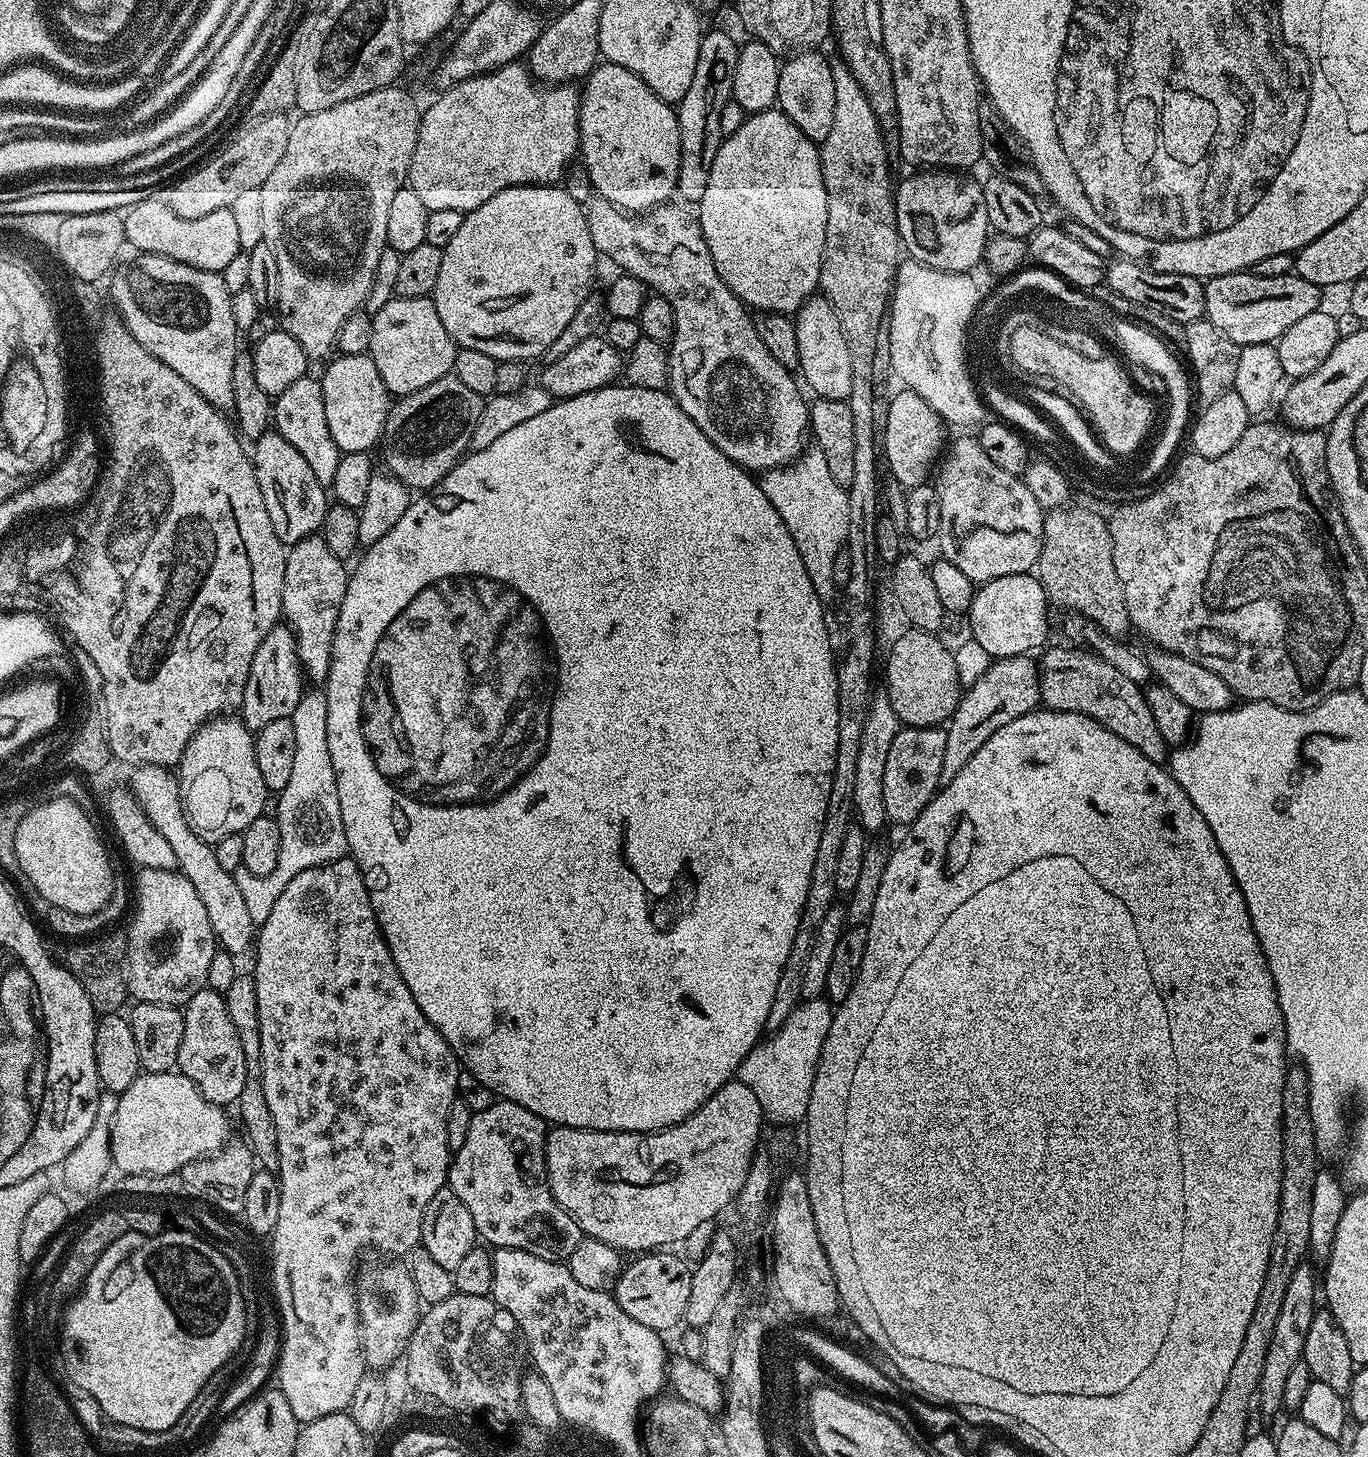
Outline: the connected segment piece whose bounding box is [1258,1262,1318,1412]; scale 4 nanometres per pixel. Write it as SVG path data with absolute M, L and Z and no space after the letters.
M1305 1262L1294 1270L1290 1283L1286 1286L1286 1295L1282 1302L1278 1319L1274 1325L1274 1334L1270 1337L1270 1346L1266 1346L1266 1363L1262 1366L1262 1378L1258 1389L1258 1408L1264 1412L1281 1411L1284 1408L1282 1389L1286 1386L1286 1378L1290 1369L1298 1366L1304 1358L1306 1334L1310 1331L1310 1322L1314 1322L1314 1314L1318 1311L1318 1272Z

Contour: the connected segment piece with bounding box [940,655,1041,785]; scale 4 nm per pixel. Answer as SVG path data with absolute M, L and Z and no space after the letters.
M1031 655L993 659L986 674L963 689L954 714L946 721L946 758L942 758L941 785L948 784L958 775L958 770L982 750L990 734L998 734L998 730L1002 730L1006 722L1014 722L1014 718L1037 711L1041 703L1040 666L1032 659Z

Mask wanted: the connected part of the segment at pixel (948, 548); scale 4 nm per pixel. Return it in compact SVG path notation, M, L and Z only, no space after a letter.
M975 435L960 436L947 445L934 476L934 487L942 508L939 555L958 566L966 578L982 585L994 578L1028 574L1035 569L1044 545L1045 509L1026 490L1021 477L1006 474L990 462Z

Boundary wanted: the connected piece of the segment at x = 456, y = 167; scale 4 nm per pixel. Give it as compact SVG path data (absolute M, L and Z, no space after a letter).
M517 62L443 89L420 118L418 142L408 171L414 194L426 202L429 212L458 210L467 214L507 188L563 181L580 150L580 92L572 88L568 82L541 82Z

